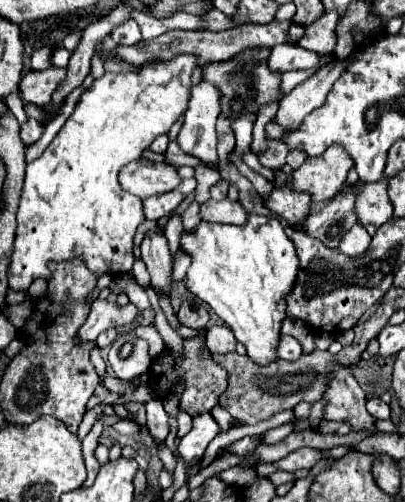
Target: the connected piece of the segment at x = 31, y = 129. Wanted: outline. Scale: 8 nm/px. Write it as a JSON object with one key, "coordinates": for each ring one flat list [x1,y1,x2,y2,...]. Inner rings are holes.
{"coordinates":[[28,119,28,123,22,127,22,141,24,145,30,145,30,143,36,143,40,137,44,135,44,125,36,119]]}

